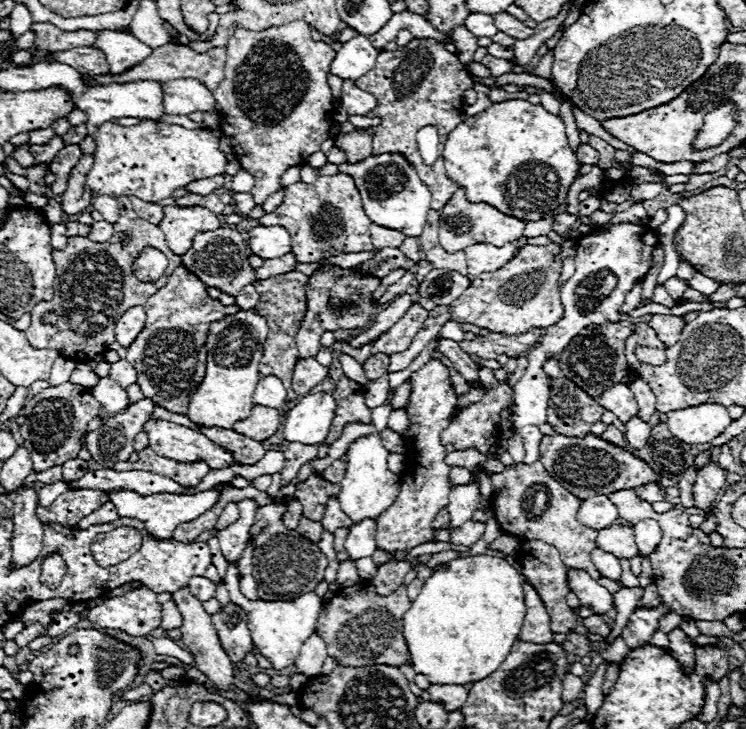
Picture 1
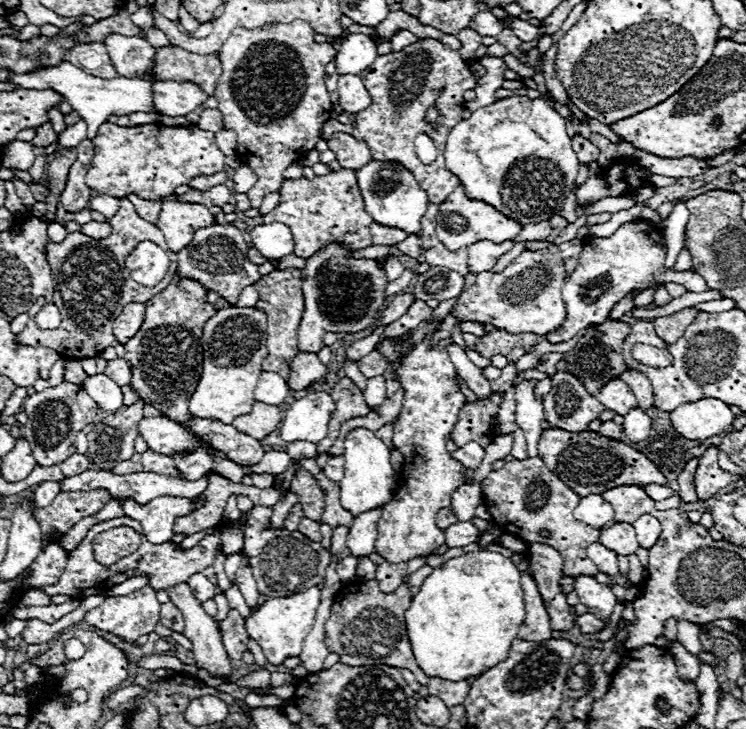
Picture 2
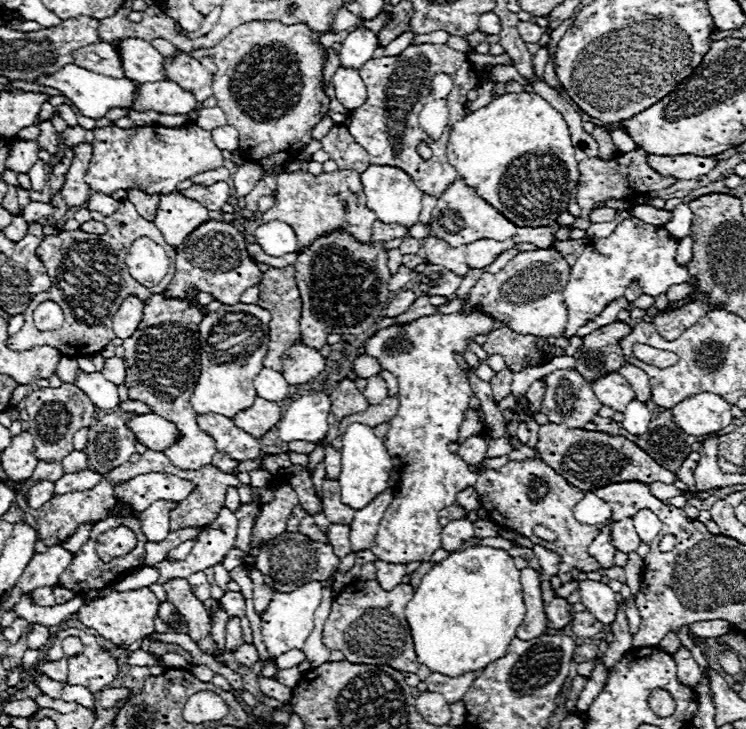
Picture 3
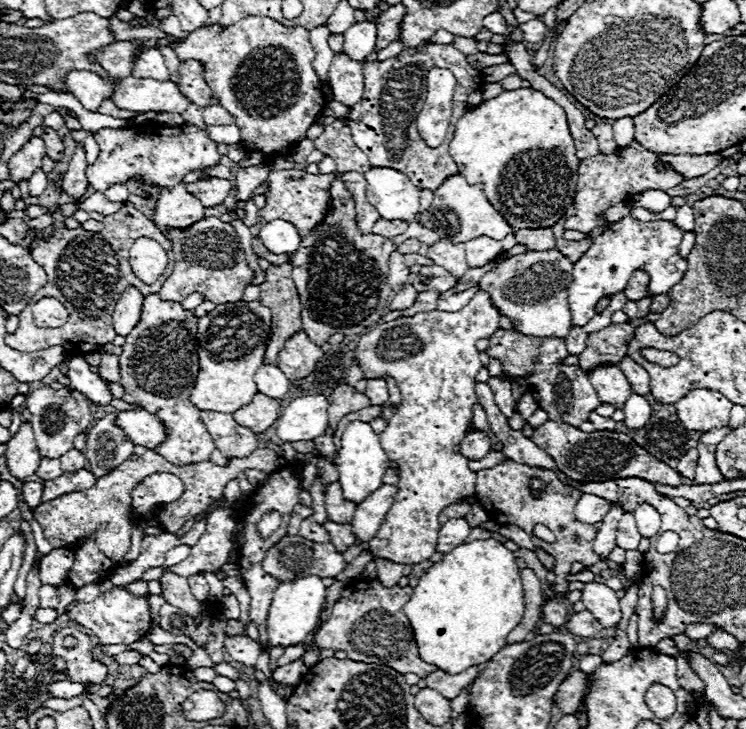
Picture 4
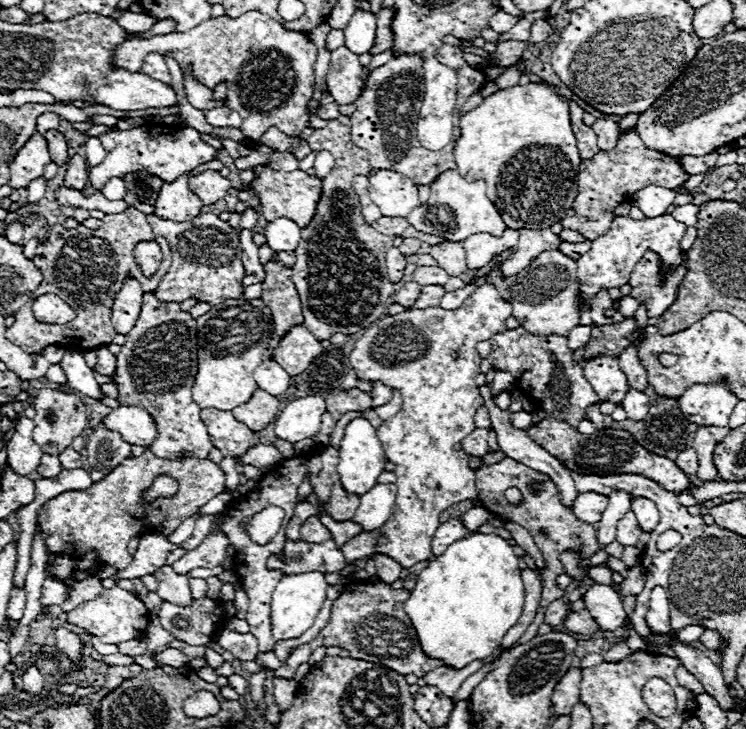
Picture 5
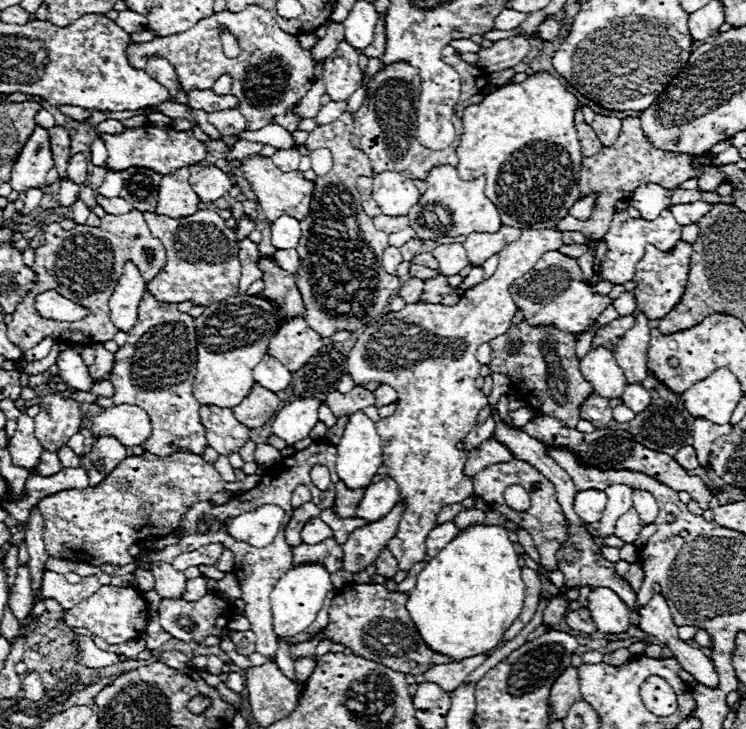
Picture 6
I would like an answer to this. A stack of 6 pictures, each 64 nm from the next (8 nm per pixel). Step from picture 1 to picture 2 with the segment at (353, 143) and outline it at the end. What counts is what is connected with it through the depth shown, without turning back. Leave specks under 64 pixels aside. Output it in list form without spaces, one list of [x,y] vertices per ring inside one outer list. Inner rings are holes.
[[[344,132],[332,134],[328,140],[328,148],[338,154],[338,162],[342,168],[356,170],[356,168],[360,168],[372,160],[370,148],[366,146],[366,142],[356,140],[354,136],[344,134]]]

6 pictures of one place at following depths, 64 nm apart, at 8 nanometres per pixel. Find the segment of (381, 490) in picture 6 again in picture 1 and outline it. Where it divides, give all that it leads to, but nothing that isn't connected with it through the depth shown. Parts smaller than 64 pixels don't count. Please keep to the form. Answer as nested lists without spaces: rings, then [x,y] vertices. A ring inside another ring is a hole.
[[[364,520],[360,524],[350,526],[350,534],[344,542],[344,548],[350,556],[350,560],[368,558],[374,554],[374,550],[376,550],[374,532],[376,532],[376,520]]]

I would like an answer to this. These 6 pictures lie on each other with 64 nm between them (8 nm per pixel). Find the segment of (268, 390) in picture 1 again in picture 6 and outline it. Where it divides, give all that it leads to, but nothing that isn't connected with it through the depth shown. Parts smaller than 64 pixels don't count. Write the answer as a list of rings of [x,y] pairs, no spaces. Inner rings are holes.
[[[264,356],[260,364],[254,368],[254,378],[260,386],[264,386],[270,392],[282,392],[288,388],[292,372],[288,372],[276,358]]]

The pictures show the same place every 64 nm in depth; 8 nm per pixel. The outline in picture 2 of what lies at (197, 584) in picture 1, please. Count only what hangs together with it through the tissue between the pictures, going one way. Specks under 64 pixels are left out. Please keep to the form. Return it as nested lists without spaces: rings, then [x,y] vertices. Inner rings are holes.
[[[192,574],[192,578],[188,578],[188,586],[190,586],[190,590],[196,594],[196,598],[200,602],[206,602],[206,600],[216,596],[214,584],[204,574]]]

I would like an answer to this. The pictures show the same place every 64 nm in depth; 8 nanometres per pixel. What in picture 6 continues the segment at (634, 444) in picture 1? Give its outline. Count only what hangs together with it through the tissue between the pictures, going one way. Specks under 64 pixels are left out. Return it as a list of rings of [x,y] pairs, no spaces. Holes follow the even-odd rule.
[[[628,384],[626,390],[624,390],[624,394],[622,394],[622,402],[634,414],[640,414],[650,404],[650,392],[642,384]]]

